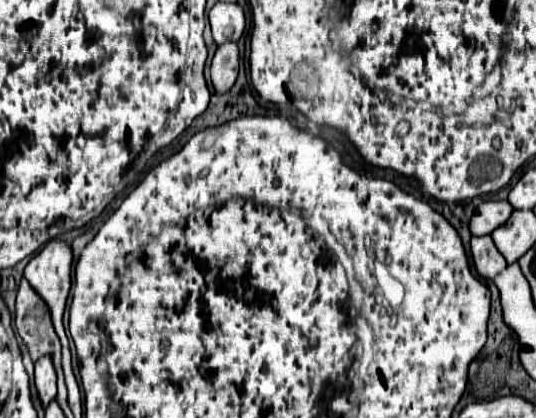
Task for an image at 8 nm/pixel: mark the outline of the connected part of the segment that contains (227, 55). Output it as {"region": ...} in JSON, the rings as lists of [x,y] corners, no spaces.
{"region":[[[224,43],[216,49],[210,63],[210,79],[216,93],[226,93],[234,85],[240,69],[240,53],[236,43]]]}

